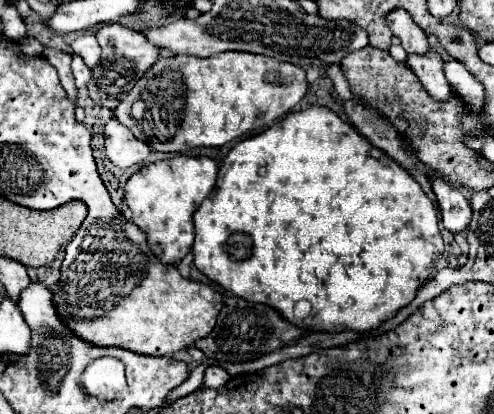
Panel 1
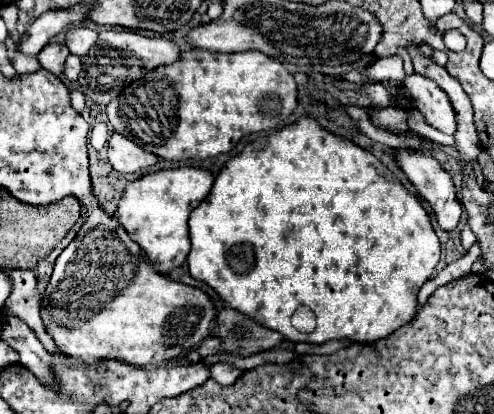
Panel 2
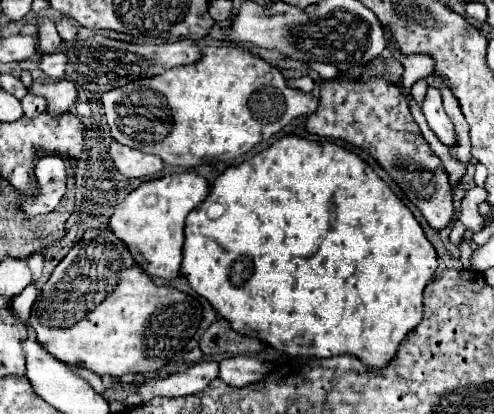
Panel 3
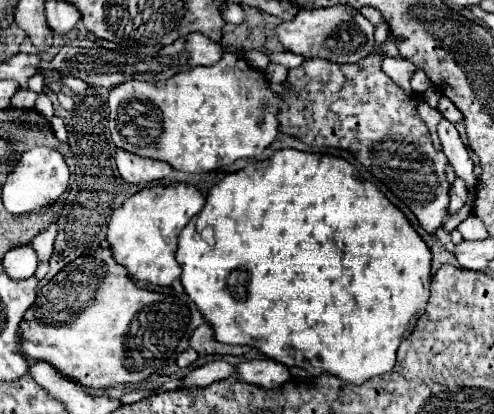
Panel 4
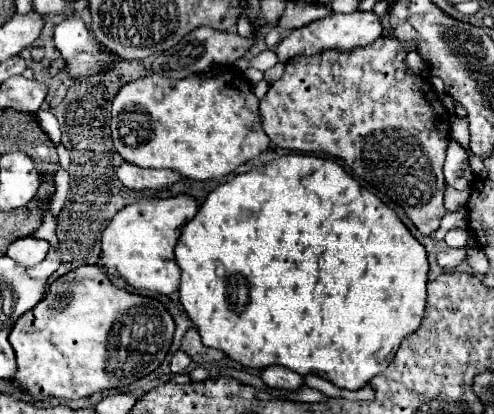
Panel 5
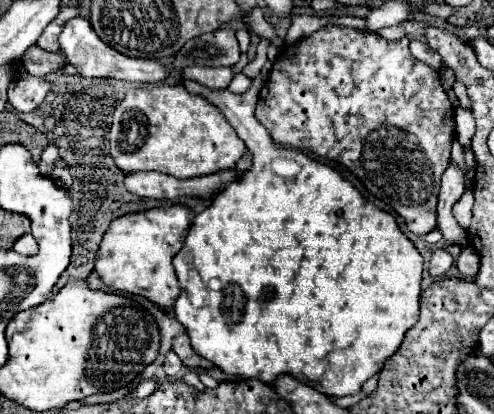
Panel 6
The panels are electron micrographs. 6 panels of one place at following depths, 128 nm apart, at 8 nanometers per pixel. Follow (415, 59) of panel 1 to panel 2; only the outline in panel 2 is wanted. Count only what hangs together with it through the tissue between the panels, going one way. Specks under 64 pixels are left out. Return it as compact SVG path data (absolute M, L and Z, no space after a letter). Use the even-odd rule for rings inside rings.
M418 72L406 76L404 86L408 94L416 100L416 110L420 110L430 126L444 134L456 134L458 120L456 110L448 98L448 94L428 76Z

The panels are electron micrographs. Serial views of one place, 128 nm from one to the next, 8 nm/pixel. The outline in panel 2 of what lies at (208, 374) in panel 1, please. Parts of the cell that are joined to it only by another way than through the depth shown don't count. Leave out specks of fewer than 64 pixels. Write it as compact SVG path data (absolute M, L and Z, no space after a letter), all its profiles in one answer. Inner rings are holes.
M218 362L218 364L212 364L212 366L210 366L210 378L216 380L220 386L230 386L230 384L234 384L240 374L242 374L242 372L240 372L238 368L234 368L232 364L222 364L222 362Z

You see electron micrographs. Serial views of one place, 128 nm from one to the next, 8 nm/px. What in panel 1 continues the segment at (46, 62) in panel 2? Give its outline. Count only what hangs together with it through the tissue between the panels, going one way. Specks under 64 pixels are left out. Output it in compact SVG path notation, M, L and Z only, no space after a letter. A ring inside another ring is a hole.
M44 48L42 52L44 58L48 58L48 62L58 70L58 76L60 76L60 82L68 94L68 98L72 102L76 102L76 96L78 96L78 88L74 86L74 80L72 80L72 70L70 70L70 62L72 62L72 56L66 54L66 52L60 52L60 50L54 50L54 48Z

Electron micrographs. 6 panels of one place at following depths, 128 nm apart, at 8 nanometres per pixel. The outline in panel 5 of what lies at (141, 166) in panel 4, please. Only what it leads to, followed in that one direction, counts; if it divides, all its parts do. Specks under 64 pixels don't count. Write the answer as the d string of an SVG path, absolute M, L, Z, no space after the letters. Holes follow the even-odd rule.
M122 162L118 168L118 178L126 188L132 190L146 190L146 188L162 188L166 184L174 184L180 174L174 170L154 170L154 168L140 168L130 162Z

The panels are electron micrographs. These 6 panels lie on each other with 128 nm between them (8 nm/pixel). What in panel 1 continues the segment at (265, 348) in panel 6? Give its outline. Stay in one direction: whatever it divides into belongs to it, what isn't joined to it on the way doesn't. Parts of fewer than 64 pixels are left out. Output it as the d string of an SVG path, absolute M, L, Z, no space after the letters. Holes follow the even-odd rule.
M312 106L306 110L291 112L282 121L270 126L268 130L246 138L238 142L228 156L224 158L218 182L214 186L214 192L200 204L200 208L194 212L194 228L196 228L196 240L194 240L194 264L196 268L206 274L210 280L218 282L222 288L230 290L232 294L250 300L250 302L262 302L268 304L280 314L290 320L292 324L312 328L312 330L370 330L380 324L380 320L388 320L392 312L398 312L412 296L416 296L416 290L436 272L436 264L444 254L444 242L438 228L438 210L434 208L432 200L422 192L420 184L402 168L386 162L378 162L382 156L382 150L374 148L354 126L346 124L338 114L334 114L328 108ZM298 300L310 300L312 312L308 318L296 318L292 314L292 308Z

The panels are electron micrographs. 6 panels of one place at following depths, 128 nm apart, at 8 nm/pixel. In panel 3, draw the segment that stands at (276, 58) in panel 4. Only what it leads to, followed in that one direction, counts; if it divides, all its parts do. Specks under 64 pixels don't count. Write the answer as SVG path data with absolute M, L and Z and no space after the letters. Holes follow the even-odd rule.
M308 62L309 66L319 73L323 79L331 79L340 74L340 71L336 66L326 64L322 62Z

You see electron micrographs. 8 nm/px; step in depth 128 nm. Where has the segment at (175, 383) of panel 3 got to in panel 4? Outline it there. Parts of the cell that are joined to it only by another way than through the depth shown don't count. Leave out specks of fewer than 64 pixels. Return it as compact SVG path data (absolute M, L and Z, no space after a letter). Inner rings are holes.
M212 360L200 368L194 368L190 374L186 374L180 382L180 388L204 388L210 386L216 380L228 378L234 374L234 366L224 362L224 360Z

